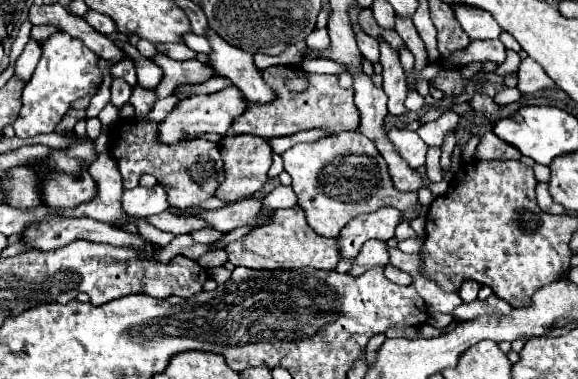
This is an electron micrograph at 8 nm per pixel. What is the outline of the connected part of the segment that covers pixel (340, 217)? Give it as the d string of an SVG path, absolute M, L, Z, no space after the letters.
M360 131L336 133L316 143L298 143L282 153L282 157L284 171L292 177L298 205L306 211L308 223L318 235L336 237L356 215L370 213L382 205L392 205L404 211L418 203L416 193L402 193L394 187L386 159L376 143Z

